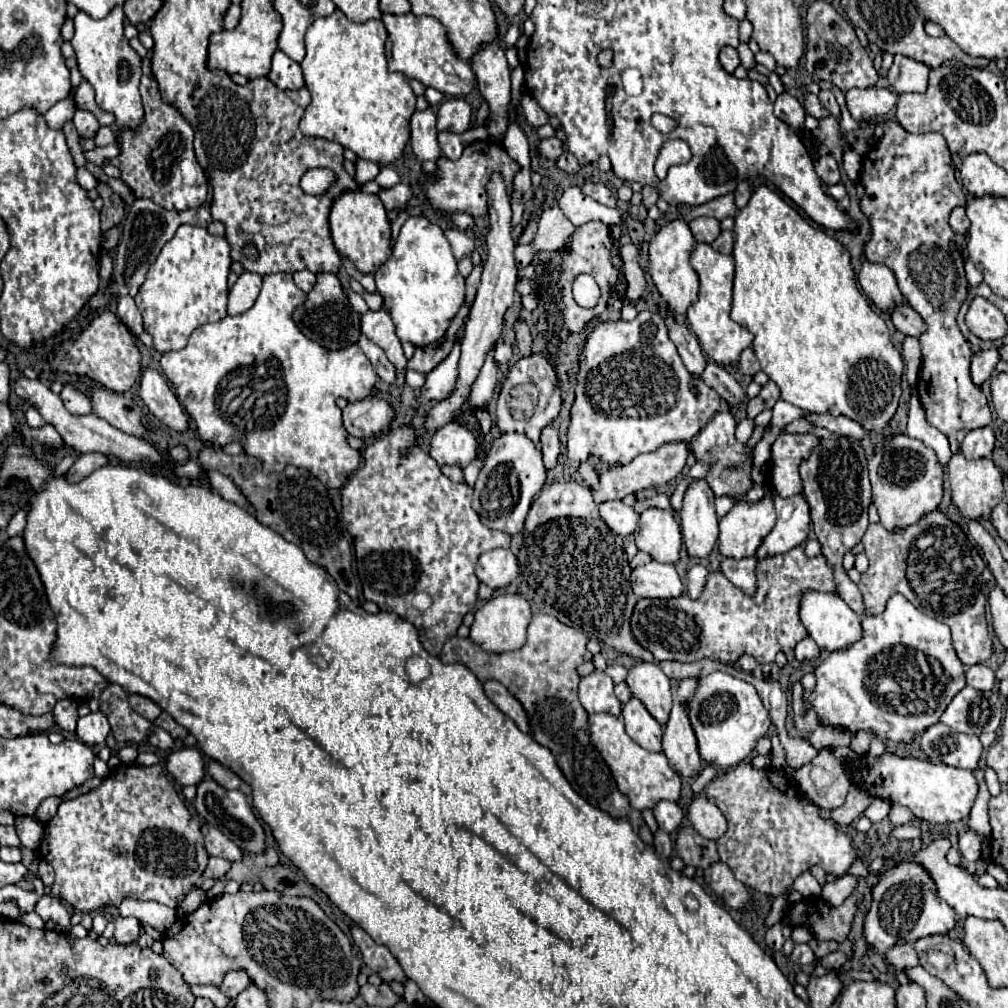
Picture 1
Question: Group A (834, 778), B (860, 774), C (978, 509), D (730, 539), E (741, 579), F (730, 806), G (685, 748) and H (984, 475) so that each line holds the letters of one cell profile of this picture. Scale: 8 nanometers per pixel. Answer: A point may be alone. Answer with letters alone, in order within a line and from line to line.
A
B
C H
D
E
F
G

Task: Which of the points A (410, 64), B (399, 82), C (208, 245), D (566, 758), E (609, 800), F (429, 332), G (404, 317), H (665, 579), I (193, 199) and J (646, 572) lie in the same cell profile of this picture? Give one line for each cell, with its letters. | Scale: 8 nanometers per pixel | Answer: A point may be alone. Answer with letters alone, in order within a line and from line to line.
A
B
C
D E
F G
H J
I

